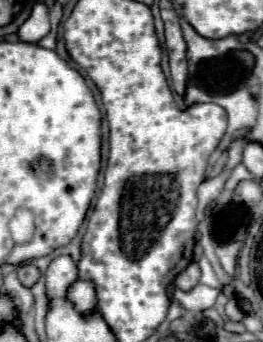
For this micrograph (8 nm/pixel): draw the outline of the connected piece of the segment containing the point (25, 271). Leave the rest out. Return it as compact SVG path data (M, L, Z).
M24 263L24 265L18 267L18 279L20 279L22 285L32 287L32 285L38 281L38 277L40 277L40 271L38 271L38 267L32 265L32 263Z

